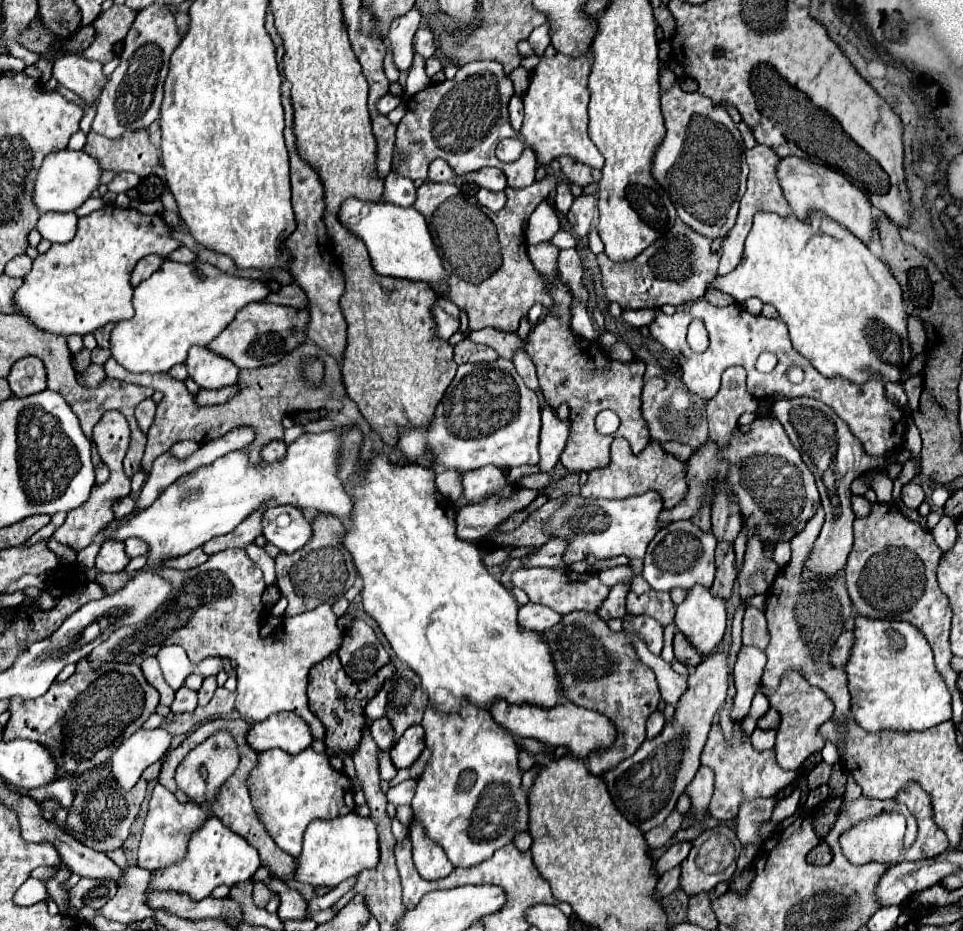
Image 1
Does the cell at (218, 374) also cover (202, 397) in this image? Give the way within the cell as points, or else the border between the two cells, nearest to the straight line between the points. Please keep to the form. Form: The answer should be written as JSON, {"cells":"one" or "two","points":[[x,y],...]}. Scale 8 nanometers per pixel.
{"cells":"two","points":[[201,389],[217,390],[229,385],[236,385],[240,382]]}

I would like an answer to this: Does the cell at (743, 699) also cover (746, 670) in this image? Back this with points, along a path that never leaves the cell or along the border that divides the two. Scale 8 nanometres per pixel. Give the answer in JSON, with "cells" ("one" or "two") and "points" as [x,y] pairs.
{"cells":"one","points":[[741,685]]}

